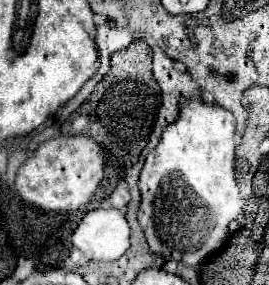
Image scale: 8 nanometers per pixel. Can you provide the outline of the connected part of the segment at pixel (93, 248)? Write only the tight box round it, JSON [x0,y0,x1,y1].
[71,210,129,262]

